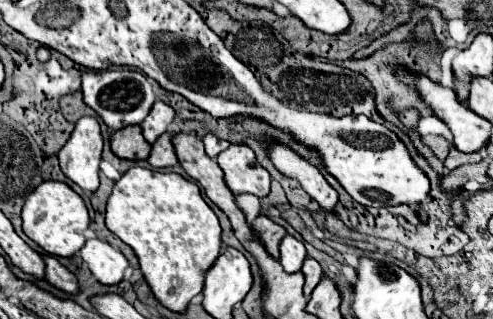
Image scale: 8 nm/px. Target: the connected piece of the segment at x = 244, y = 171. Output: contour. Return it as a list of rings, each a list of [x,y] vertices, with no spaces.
[[[215,134],[203,136],[203,144],[207,156],[213,160],[217,158],[219,166],[225,172],[225,184],[233,194],[249,192],[259,198],[265,198],[269,194],[271,176],[261,164],[257,164],[255,154],[249,146],[231,146],[227,140],[217,138]]]

